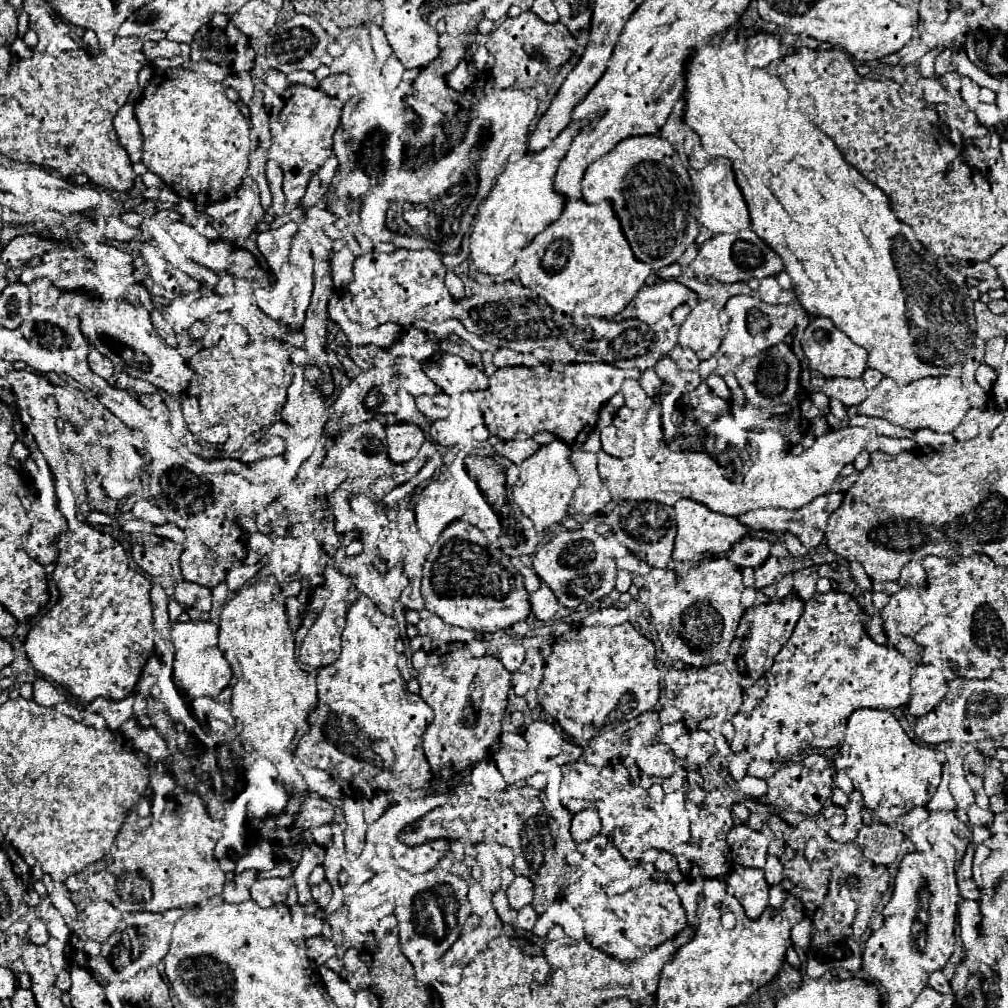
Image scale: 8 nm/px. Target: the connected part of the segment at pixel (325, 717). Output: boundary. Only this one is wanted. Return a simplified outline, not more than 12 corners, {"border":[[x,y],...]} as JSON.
{"border":[[357,599],[297,761],[347,797],[415,799],[433,709],[397,623]]}

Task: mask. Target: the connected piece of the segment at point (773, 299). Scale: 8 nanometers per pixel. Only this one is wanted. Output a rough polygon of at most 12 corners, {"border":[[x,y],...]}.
{"border":[[777,277],[763,279],[761,299],[771,305],[793,305]]}

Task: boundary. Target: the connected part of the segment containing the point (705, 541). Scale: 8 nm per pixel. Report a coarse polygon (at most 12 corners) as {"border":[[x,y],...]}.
{"border":[[693,499],[673,505],[675,561],[731,549],[745,533],[737,517]]}

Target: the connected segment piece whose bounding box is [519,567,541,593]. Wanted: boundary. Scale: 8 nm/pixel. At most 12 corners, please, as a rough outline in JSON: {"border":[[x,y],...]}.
{"border":[[521,567],[525,589],[533,593],[541,583],[531,567]]}

